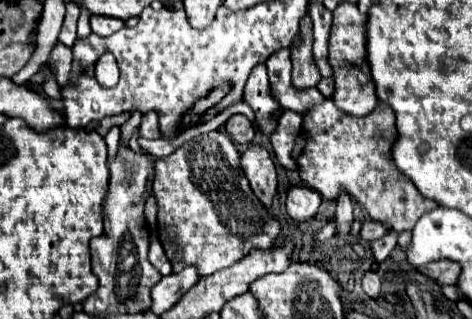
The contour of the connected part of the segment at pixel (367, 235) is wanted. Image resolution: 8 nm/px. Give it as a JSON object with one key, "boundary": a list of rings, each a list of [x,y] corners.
{"boundary":[[[364,220],[364,222],[362,222],[362,228],[360,228],[360,236],[362,236],[364,240],[368,240],[368,242],[382,238],[386,232],[388,232],[386,226],[382,226],[382,224],[374,222],[374,220]]]}

